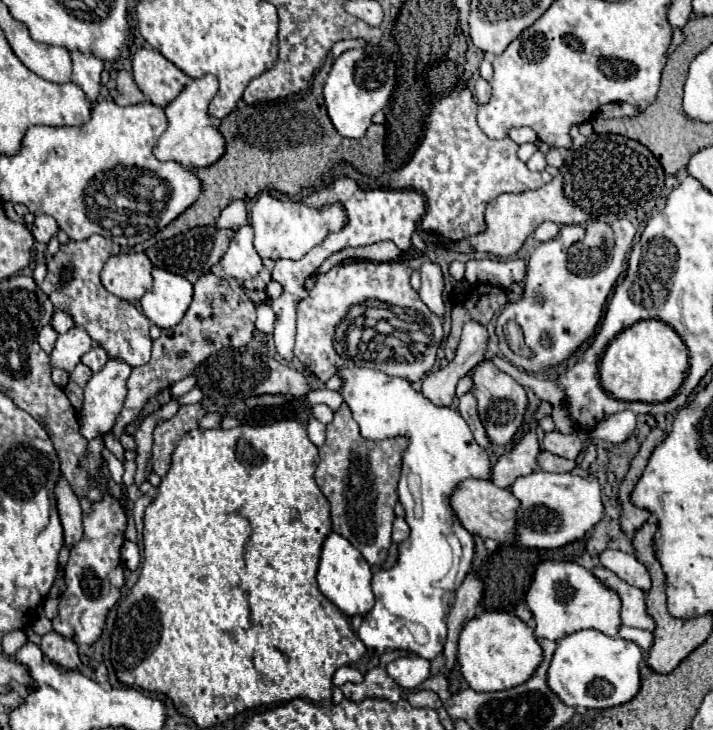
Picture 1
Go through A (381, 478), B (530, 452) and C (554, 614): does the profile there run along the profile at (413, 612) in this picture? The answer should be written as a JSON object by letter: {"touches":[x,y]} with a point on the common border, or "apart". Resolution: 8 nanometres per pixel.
{"A":{"touches":[401,461]},"B":{"touches":[492,470]},"C":"apart"}

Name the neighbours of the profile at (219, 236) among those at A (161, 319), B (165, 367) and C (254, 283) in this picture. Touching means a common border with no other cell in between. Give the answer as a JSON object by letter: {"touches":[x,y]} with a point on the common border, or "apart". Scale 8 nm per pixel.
{"A":{"touches":[174,273]},"B":{"touches":[199,276]},"C":"apart"}

